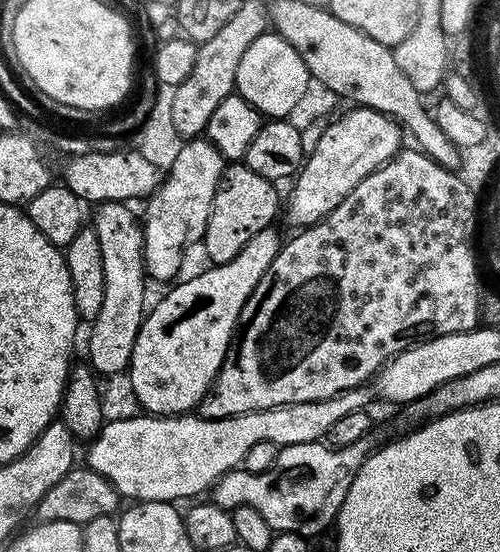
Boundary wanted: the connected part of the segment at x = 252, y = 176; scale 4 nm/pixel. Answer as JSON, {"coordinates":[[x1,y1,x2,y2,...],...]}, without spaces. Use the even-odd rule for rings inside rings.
{"coordinates":[[234,161,223,166,222,180,214,194,206,232,200,240,200,247,206,250,211,264,232,261,232,257,236,257,236,253,240,253,240,249,244,249,244,245,256,237,256,233,271,226,277,215,279,218,280,203,278,207,278,191,274,187,277,186,271,180,260,177,260,173,252,173,245,162]]}

